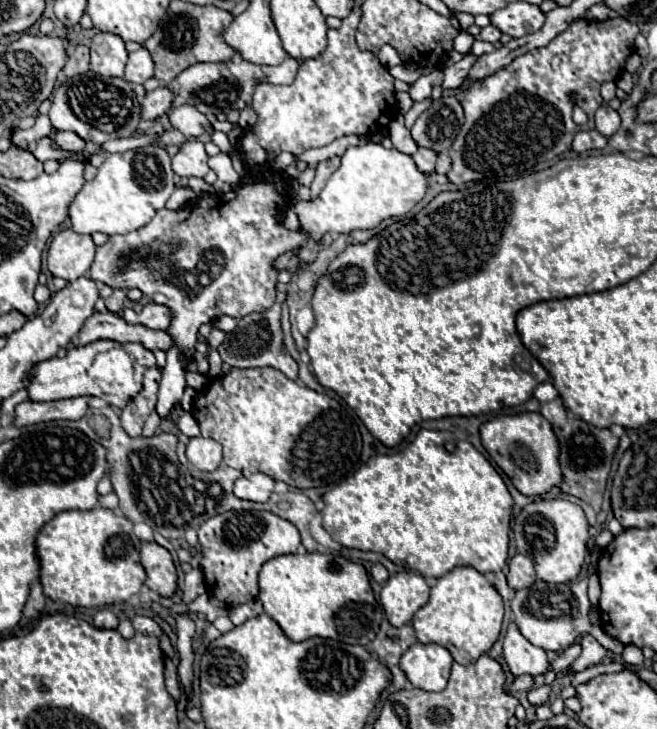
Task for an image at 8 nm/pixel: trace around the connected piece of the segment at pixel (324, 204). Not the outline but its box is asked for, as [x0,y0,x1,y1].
[290,142,428,244]

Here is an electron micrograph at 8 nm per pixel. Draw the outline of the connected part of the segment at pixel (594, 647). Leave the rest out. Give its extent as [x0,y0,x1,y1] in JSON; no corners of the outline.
[570,634,606,674]

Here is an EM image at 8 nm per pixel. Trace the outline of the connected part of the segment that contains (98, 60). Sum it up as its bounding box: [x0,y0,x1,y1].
[90,32,126,78]

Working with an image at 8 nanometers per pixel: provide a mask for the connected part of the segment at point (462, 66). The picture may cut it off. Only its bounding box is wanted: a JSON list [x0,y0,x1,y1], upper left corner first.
[442,54,478,90]

